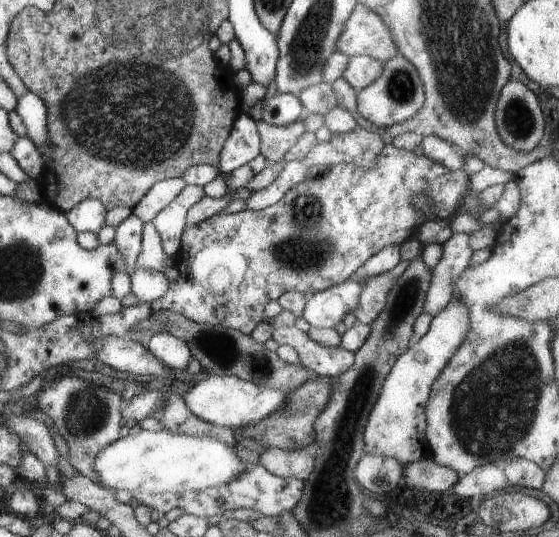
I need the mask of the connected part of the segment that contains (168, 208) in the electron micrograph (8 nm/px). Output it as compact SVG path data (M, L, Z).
M187 185L175 195L173 201L169 201L151 220L159 237L163 253L172 257L180 246L180 237L185 229L185 214L187 210L204 196L204 189L199 186Z

